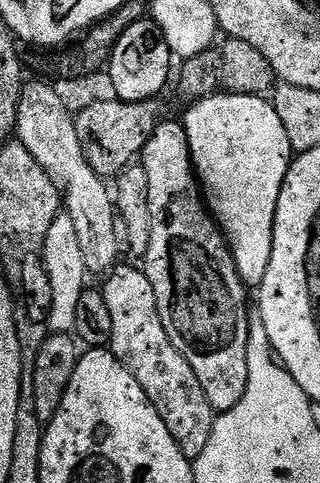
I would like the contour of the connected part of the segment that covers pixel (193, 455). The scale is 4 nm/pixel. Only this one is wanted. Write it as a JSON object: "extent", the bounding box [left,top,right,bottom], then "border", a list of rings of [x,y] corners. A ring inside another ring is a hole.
{"extent":[100,262,216,461],"border":[[[125,262],[115,266],[105,280],[106,285],[101,285],[100,291],[112,313],[109,351],[124,365],[128,374],[140,382],[140,390],[148,394],[148,402],[152,402],[156,414],[164,418],[164,426],[168,426],[172,442],[176,442],[191,461],[200,458],[200,454],[204,454],[204,446],[208,446],[208,438],[212,438],[216,413],[208,402],[208,394],[204,394],[204,386],[200,386],[200,378],[196,378],[196,370],[192,370],[192,366],[188,366],[188,358],[172,346],[172,338],[168,338],[168,330],[164,330],[164,322],[160,322],[152,282],[148,282],[141,267],[133,268]]]}

